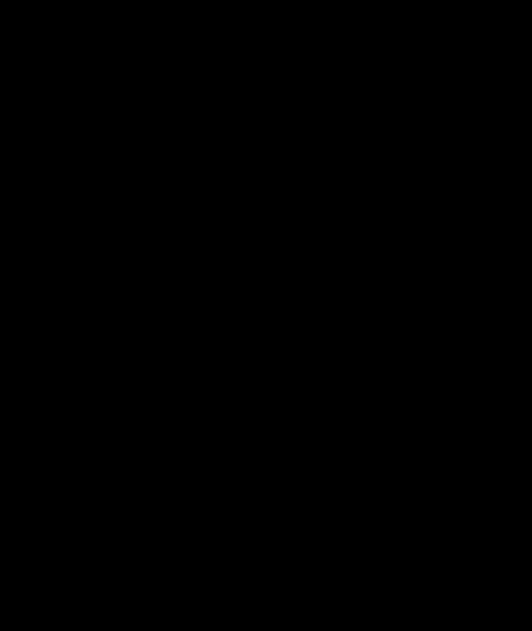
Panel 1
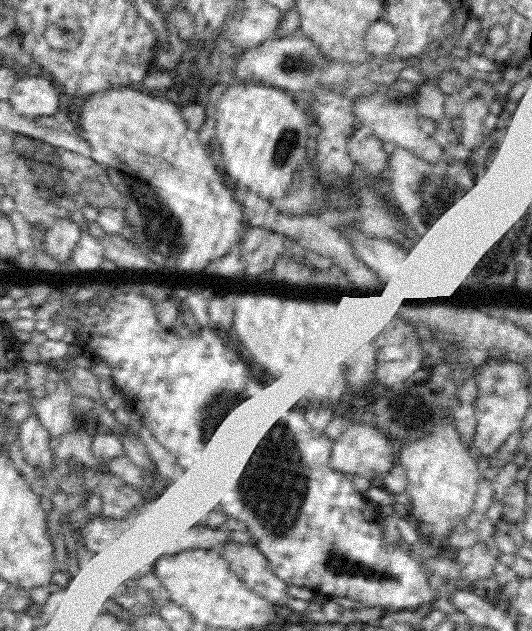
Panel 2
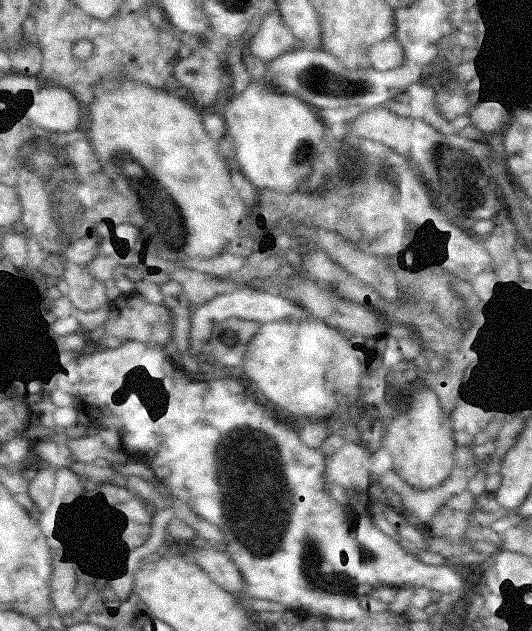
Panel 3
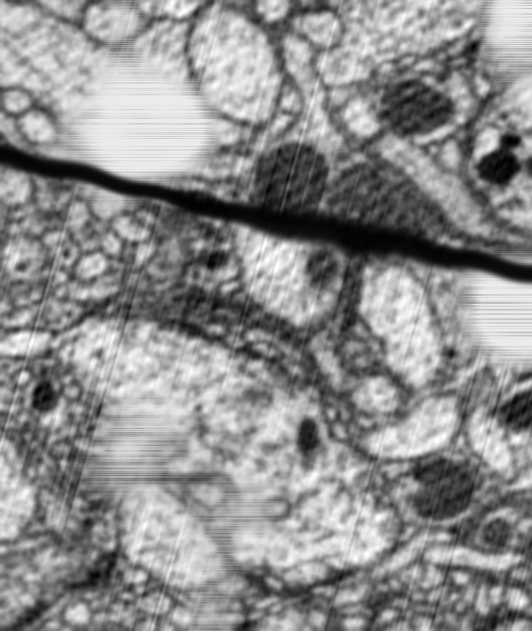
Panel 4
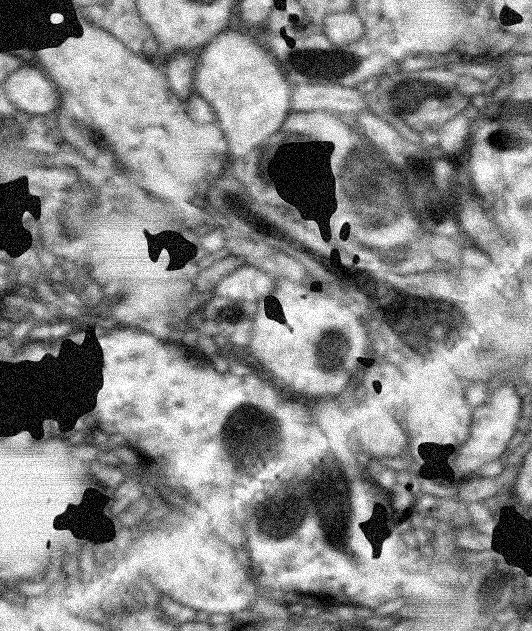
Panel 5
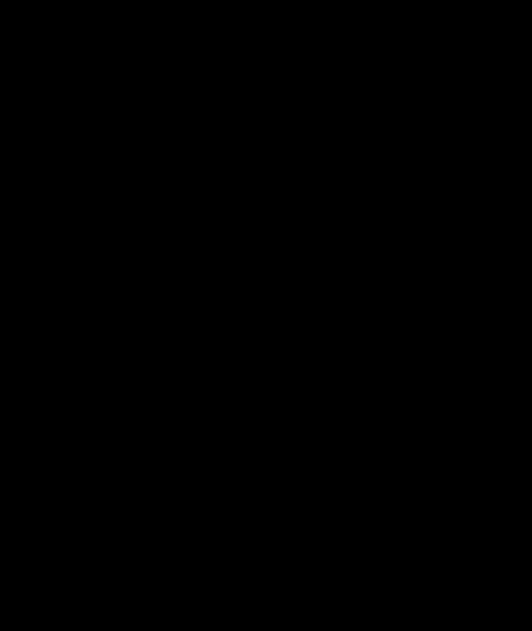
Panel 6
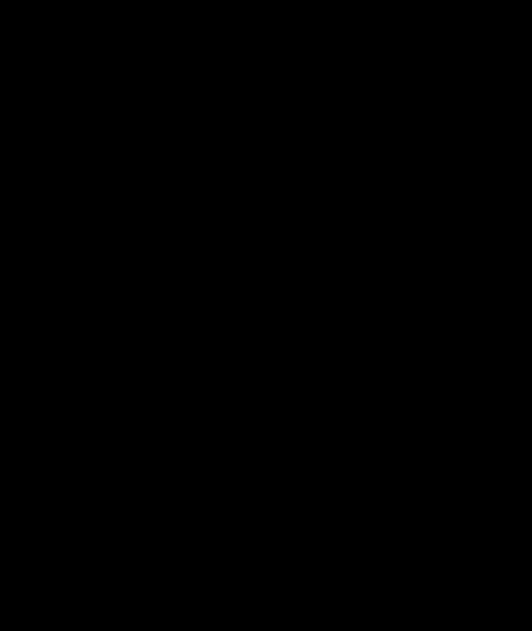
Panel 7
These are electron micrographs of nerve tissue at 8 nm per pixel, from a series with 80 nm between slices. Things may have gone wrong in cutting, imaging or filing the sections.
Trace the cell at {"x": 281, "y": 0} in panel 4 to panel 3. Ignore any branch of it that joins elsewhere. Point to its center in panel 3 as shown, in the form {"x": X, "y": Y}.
{"x": 275, "y": 36}

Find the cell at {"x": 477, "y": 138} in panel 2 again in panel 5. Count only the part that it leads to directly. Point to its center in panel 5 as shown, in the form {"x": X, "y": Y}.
{"x": 454, "y": 137}

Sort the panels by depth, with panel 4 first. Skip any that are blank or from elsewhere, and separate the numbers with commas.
4, 5, 3, 2

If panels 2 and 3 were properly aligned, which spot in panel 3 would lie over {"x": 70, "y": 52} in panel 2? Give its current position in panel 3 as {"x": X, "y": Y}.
{"x": 90, "y": 66}

